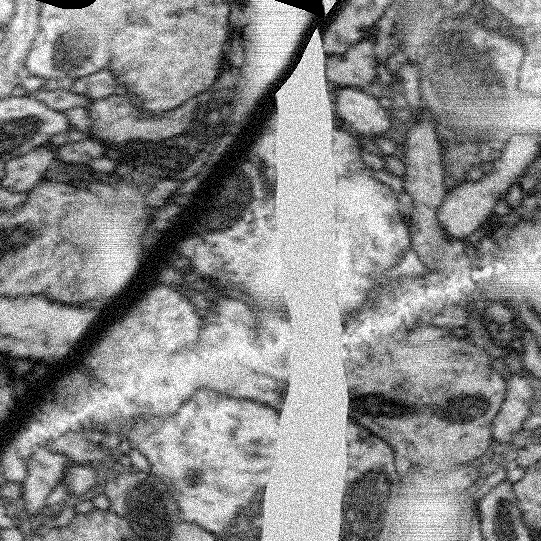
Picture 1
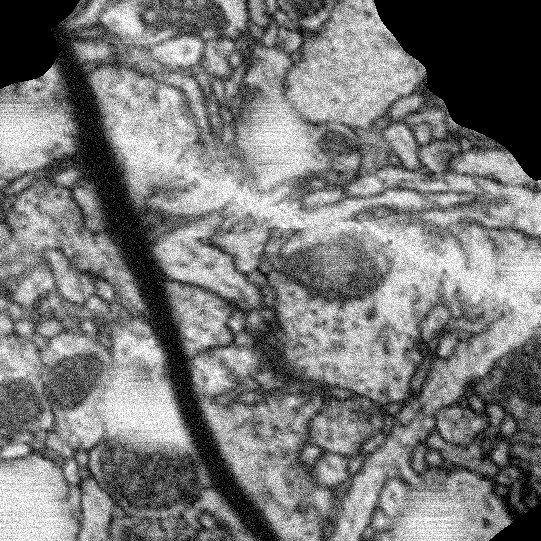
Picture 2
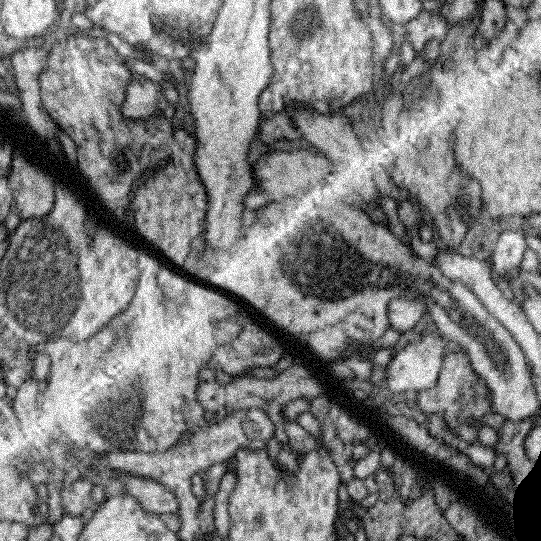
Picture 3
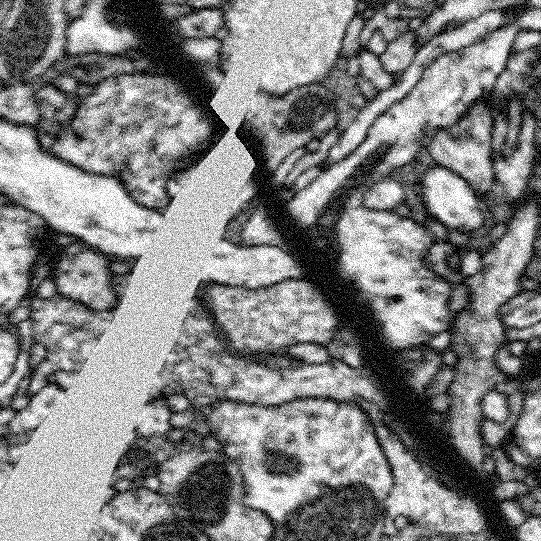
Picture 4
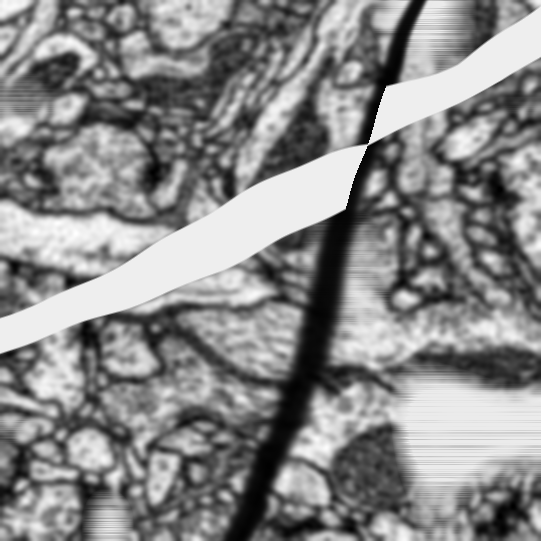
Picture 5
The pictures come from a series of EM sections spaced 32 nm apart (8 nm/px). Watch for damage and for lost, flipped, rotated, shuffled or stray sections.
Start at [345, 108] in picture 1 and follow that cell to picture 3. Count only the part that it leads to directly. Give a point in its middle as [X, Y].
[415, 367]

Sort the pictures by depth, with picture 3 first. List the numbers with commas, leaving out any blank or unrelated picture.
3, 2, 4, 5, 1

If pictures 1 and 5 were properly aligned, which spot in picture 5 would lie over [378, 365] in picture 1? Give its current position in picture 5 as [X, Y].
[356, 336]

